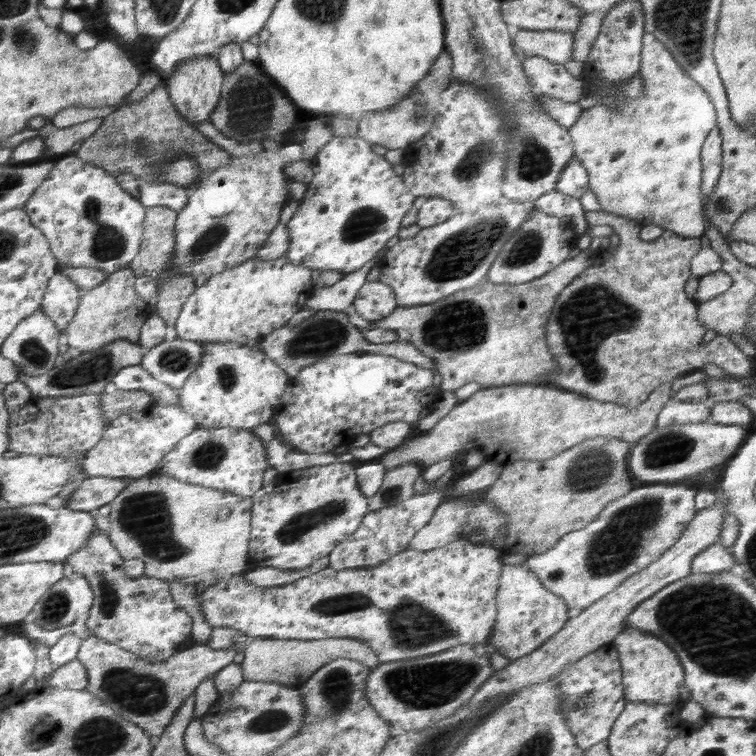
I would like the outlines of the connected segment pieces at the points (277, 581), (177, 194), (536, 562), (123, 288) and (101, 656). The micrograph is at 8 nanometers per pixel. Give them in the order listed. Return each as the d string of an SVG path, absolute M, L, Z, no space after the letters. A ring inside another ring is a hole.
M328 557L318 559L316 562L301 569L278 569L270 566L262 568L251 568L247 573L244 573L246 580L252 585L260 585L260 587L278 587L292 583L298 579L310 576L323 568L329 566L330 560Z
M139 182L139 201L147 209L154 206L166 206L181 212L189 200L190 191L167 183Z
M648 484L642 488L634 488L628 495L604 506L600 515L586 527L564 535L551 549L528 557L525 564L536 572L544 587L566 601L572 612L586 610L604 595L618 588L624 580L651 566L680 539L680 535L687 530L688 523L693 522L695 518L697 494L697 489L688 488L683 484Z
M130 266L113 272L95 286L92 290L86 290L84 294L84 308L80 308L80 316L76 316L76 324L72 328L64 328L60 341L62 353L71 350L72 356L92 351L113 343L118 339L139 342L142 328L152 314L148 301L144 301L136 292L136 272Z
M92 636L82 642L76 660L86 667L88 673L86 691L110 705L124 719L139 725L154 740L153 737L160 738L172 722L182 701L193 696L200 682L233 663L236 653L236 649L212 650L207 644L197 643L170 656L165 662L150 663L140 660L129 650Z

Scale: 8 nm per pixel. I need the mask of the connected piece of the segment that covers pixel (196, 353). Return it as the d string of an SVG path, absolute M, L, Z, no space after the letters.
M178 338L174 340L169 339L168 342L164 340L162 343L146 350L140 366L147 370L152 375L152 378L168 384L173 389L181 389L188 378L195 374L202 355L204 355L204 346L199 342Z

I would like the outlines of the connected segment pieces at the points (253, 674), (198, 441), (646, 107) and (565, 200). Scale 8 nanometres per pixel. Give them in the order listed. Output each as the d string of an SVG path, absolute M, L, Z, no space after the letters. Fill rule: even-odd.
M266 637L255 638L246 646L244 661L239 666L242 667L245 681L274 681L282 686L299 689L319 668L338 658L358 660L370 668L379 666L376 654L366 643L358 639L300 640Z
M197 426L157 469L158 474L170 475L180 481L202 485L216 490L251 497L264 486L262 478L268 470L268 458L264 440L252 431L234 427L210 428Z
M652 33L644 34L642 66L640 66L640 70L636 72L636 79L644 84L642 85L640 95L636 97L618 98L616 107L612 107L612 109L600 106L599 108L592 107L583 111L583 114L579 116L578 122L569 129L575 146L574 155L582 161L584 168L586 168L589 177L589 189L596 194L599 206L606 213L632 219L642 226L652 223L661 226L665 231L675 232L676 235L683 238L700 237L706 230L705 216L703 213L704 202L702 200L702 150L712 128L715 128L718 123L715 104L712 103L712 98L708 95L708 91L706 91L702 85L696 83L696 80L692 79L692 76L684 73L684 69L680 67L680 64L676 61L672 52L668 51L667 46L664 45L662 41L656 39Z
M557 191L548 192L532 202L538 212L551 216L570 216L571 224L577 229L578 237L587 235L588 222L584 216L585 209L578 198Z

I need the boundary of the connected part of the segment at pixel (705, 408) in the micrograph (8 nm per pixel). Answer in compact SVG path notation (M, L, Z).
M670 398L656 418L656 427L708 422L708 418L711 418L711 408L708 402L679 401Z

